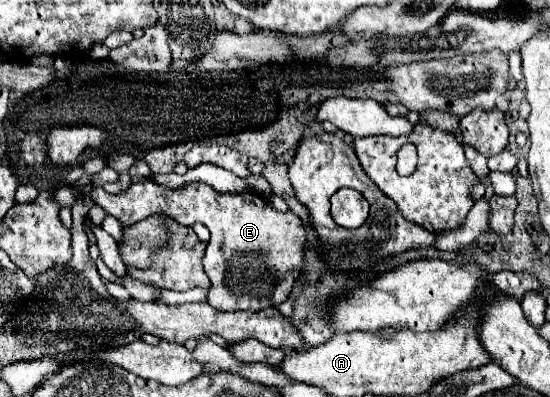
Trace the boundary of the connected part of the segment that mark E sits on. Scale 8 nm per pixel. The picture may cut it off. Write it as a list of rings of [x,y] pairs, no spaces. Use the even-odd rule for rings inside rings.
[[[141,180],[131,184],[123,194],[107,194],[103,188],[95,188],[91,198],[123,226],[133,226],[151,214],[167,214],[183,226],[193,226],[197,222],[205,224],[211,232],[203,258],[205,272],[211,280],[207,302],[223,312],[259,312],[269,306],[279,306],[289,298],[289,292],[305,266],[307,232],[301,218],[289,210],[275,210],[253,190],[223,194],[203,182],[191,182],[185,188],[169,190],[155,180]],[[241,288],[253,288],[253,294],[245,294]]]

